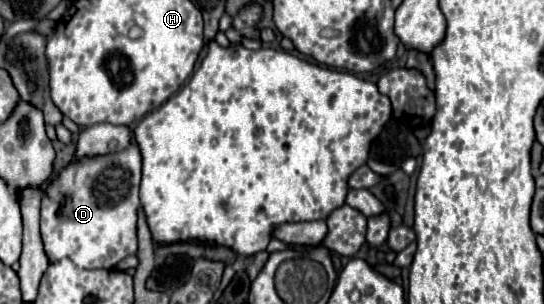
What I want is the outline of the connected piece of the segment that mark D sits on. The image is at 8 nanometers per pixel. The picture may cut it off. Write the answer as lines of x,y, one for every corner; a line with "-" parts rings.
131,144
123,152
105,154
97,158
81,158
75,164
67,164
57,180
49,184
41,198
41,236
49,262
69,258
79,268
113,268
125,256
137,252
137,208
139,208
139,184
141,184
141,152
137,144

